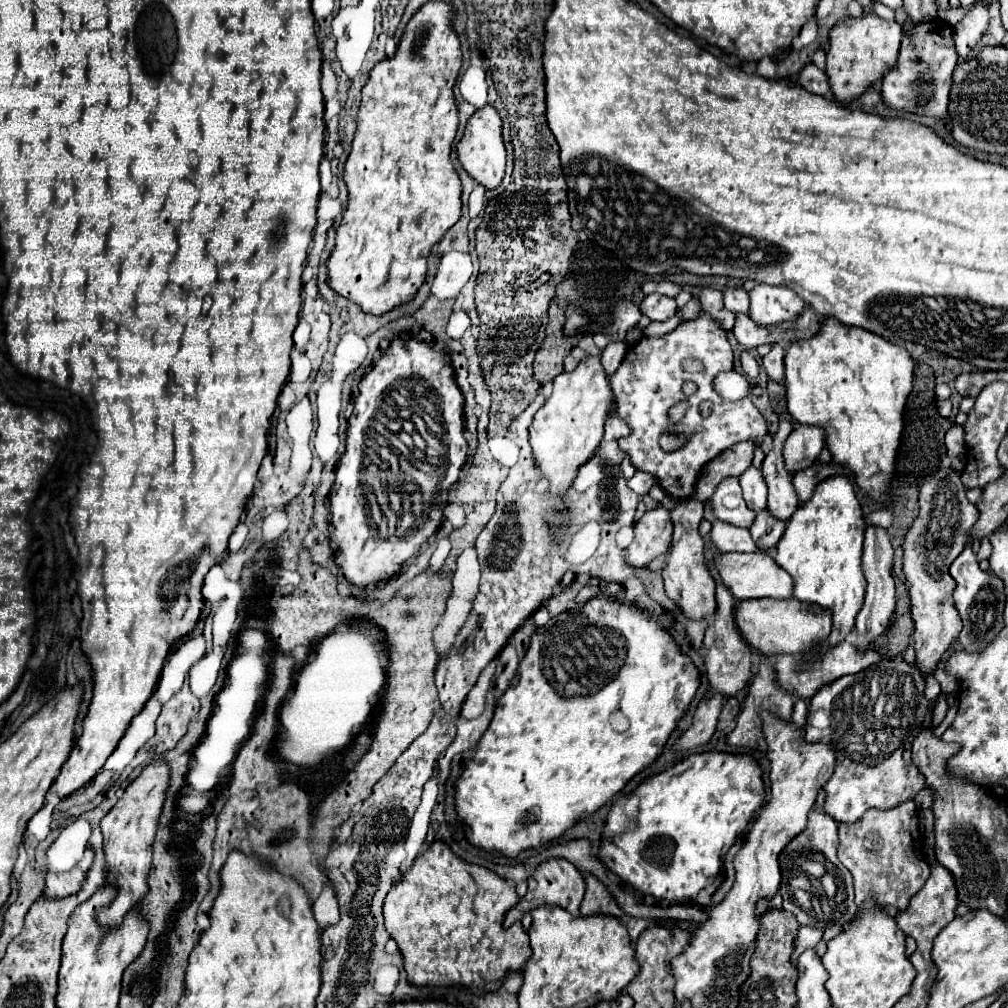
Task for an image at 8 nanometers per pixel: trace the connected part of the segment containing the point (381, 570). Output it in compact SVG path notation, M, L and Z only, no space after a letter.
M338 485L338 489L330 491L330 523L332 523L332 533L330 533L330 543L336 545L334 549L334 561L342 569L342 575L356 587L364 589L370 583L380 583L388 581L390 577L398 575L404 563L418 553L420 545L426 543L426 539L434 533L434 527L440 525L442 517L442 507L432 507L432 511L426 515L428 519L424 521L422 527L408 531L406 537L390 537L390 539L380 539L376 529L370 527L370 517L368 517L368 505L362 495L362 489L358 485Z

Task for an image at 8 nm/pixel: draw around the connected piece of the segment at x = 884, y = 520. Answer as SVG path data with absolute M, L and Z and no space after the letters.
M884 507L884 509L876 509L864 515L866 525L878 525L878 527L888 527L892 523L892 509Z

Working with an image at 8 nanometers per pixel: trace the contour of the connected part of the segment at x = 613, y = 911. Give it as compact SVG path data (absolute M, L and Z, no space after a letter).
M586 875L586 895L580 905L580 913L582 917L590 917L590 915L610 915L616 919L624 917L614 897L594 875Z

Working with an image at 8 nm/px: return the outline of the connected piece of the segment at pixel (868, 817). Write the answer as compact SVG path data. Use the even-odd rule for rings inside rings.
M904 801L894 809L880 811L880 809L868 809L854 825L840 825L840 847L838 847L838 859L842 865L852 873L854 879L854 893L856 893L856 905L860 907L868 897L876 897L878 905L896 905L898 909L906 909L910 899L924 887L930 867L920 857L920 841L918 841L918 809L914 801Z

